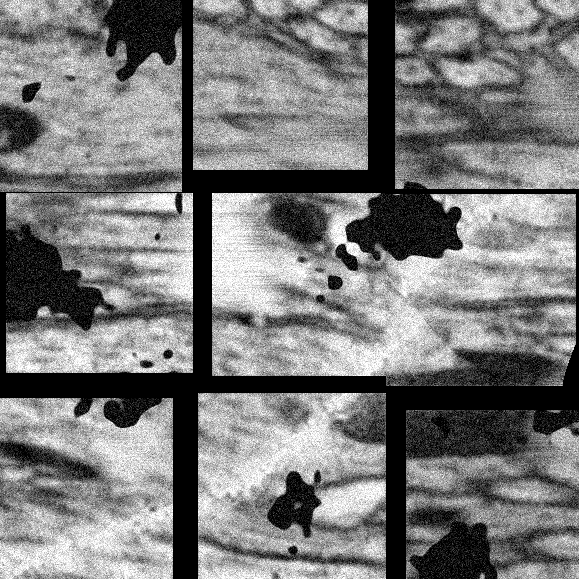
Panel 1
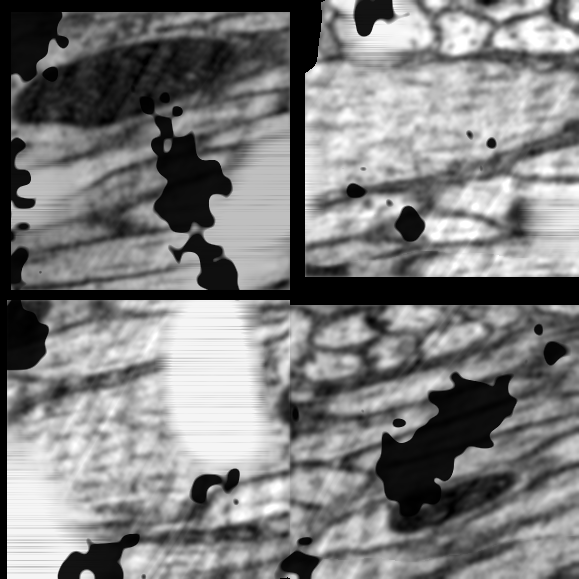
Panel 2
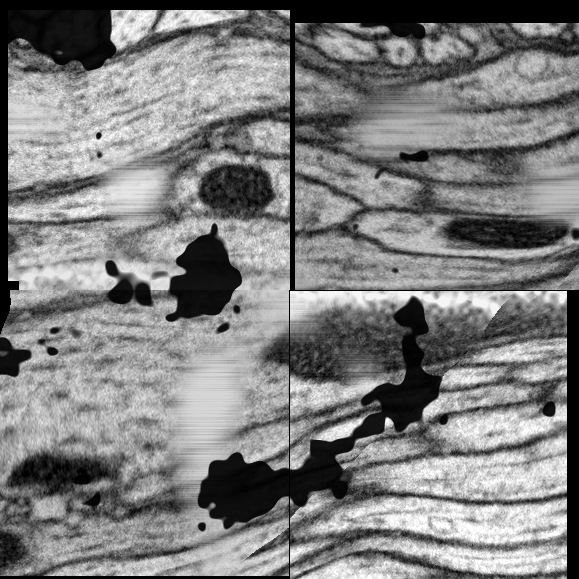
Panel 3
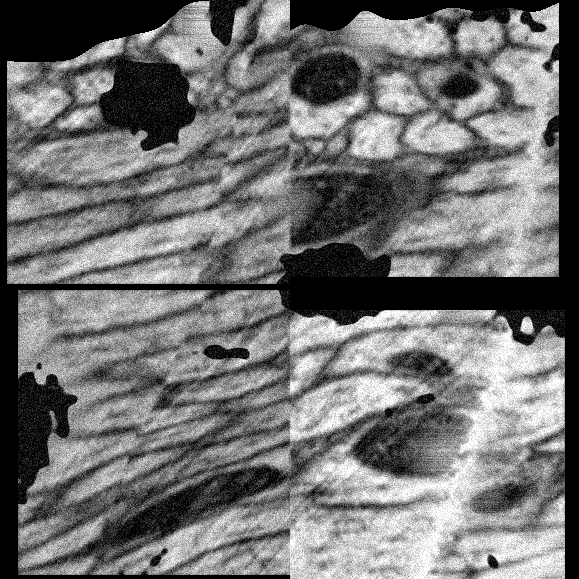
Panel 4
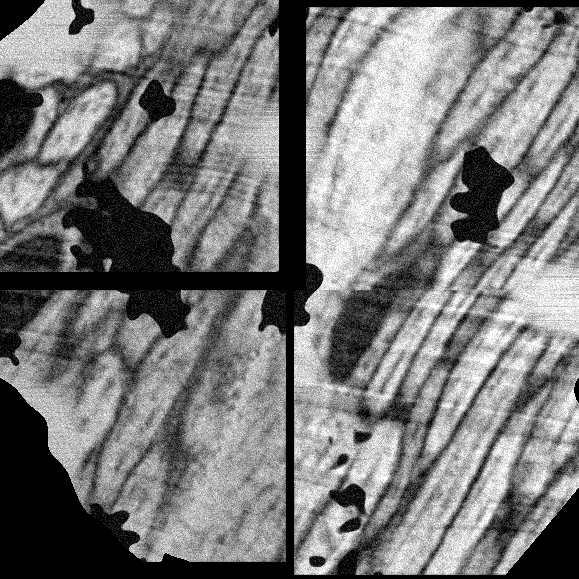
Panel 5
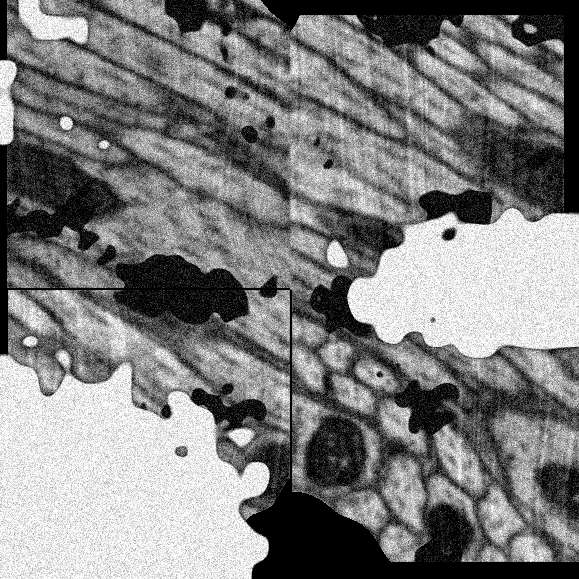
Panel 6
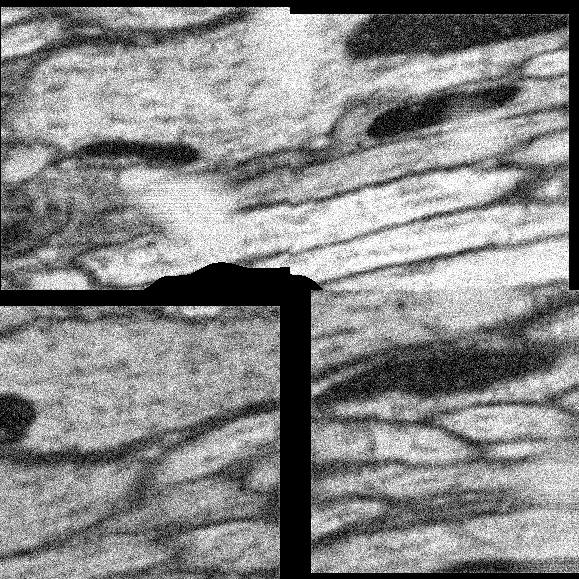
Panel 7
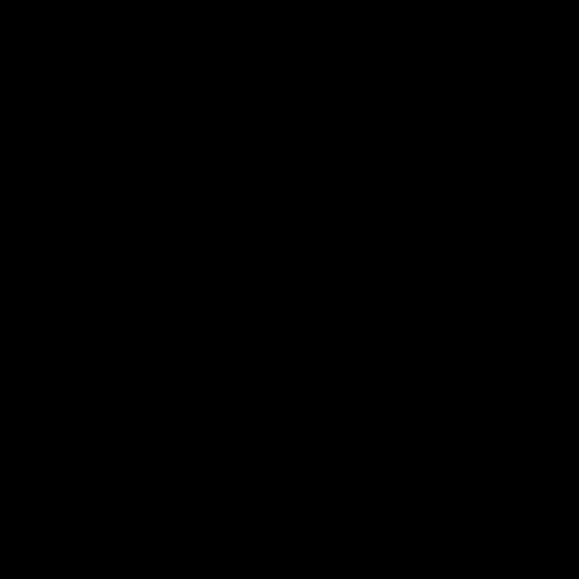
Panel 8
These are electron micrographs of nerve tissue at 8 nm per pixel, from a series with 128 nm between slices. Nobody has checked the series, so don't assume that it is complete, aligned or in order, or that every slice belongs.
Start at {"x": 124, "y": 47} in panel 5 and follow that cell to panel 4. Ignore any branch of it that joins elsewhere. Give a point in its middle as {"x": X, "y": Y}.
{"x": 39, "y": 106}

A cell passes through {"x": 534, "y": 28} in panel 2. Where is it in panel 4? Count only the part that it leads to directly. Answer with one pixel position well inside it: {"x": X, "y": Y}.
{"x": 512, "y": 129}

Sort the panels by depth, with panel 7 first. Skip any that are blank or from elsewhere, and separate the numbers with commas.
7, 1, 3, 2, 6, 5, 4

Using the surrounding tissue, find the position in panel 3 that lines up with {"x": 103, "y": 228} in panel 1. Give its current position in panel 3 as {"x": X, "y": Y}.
{"x": 101, "y": 233}

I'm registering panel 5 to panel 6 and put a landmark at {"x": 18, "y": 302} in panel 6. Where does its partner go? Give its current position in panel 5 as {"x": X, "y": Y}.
{"x": 205, "y": 253}

